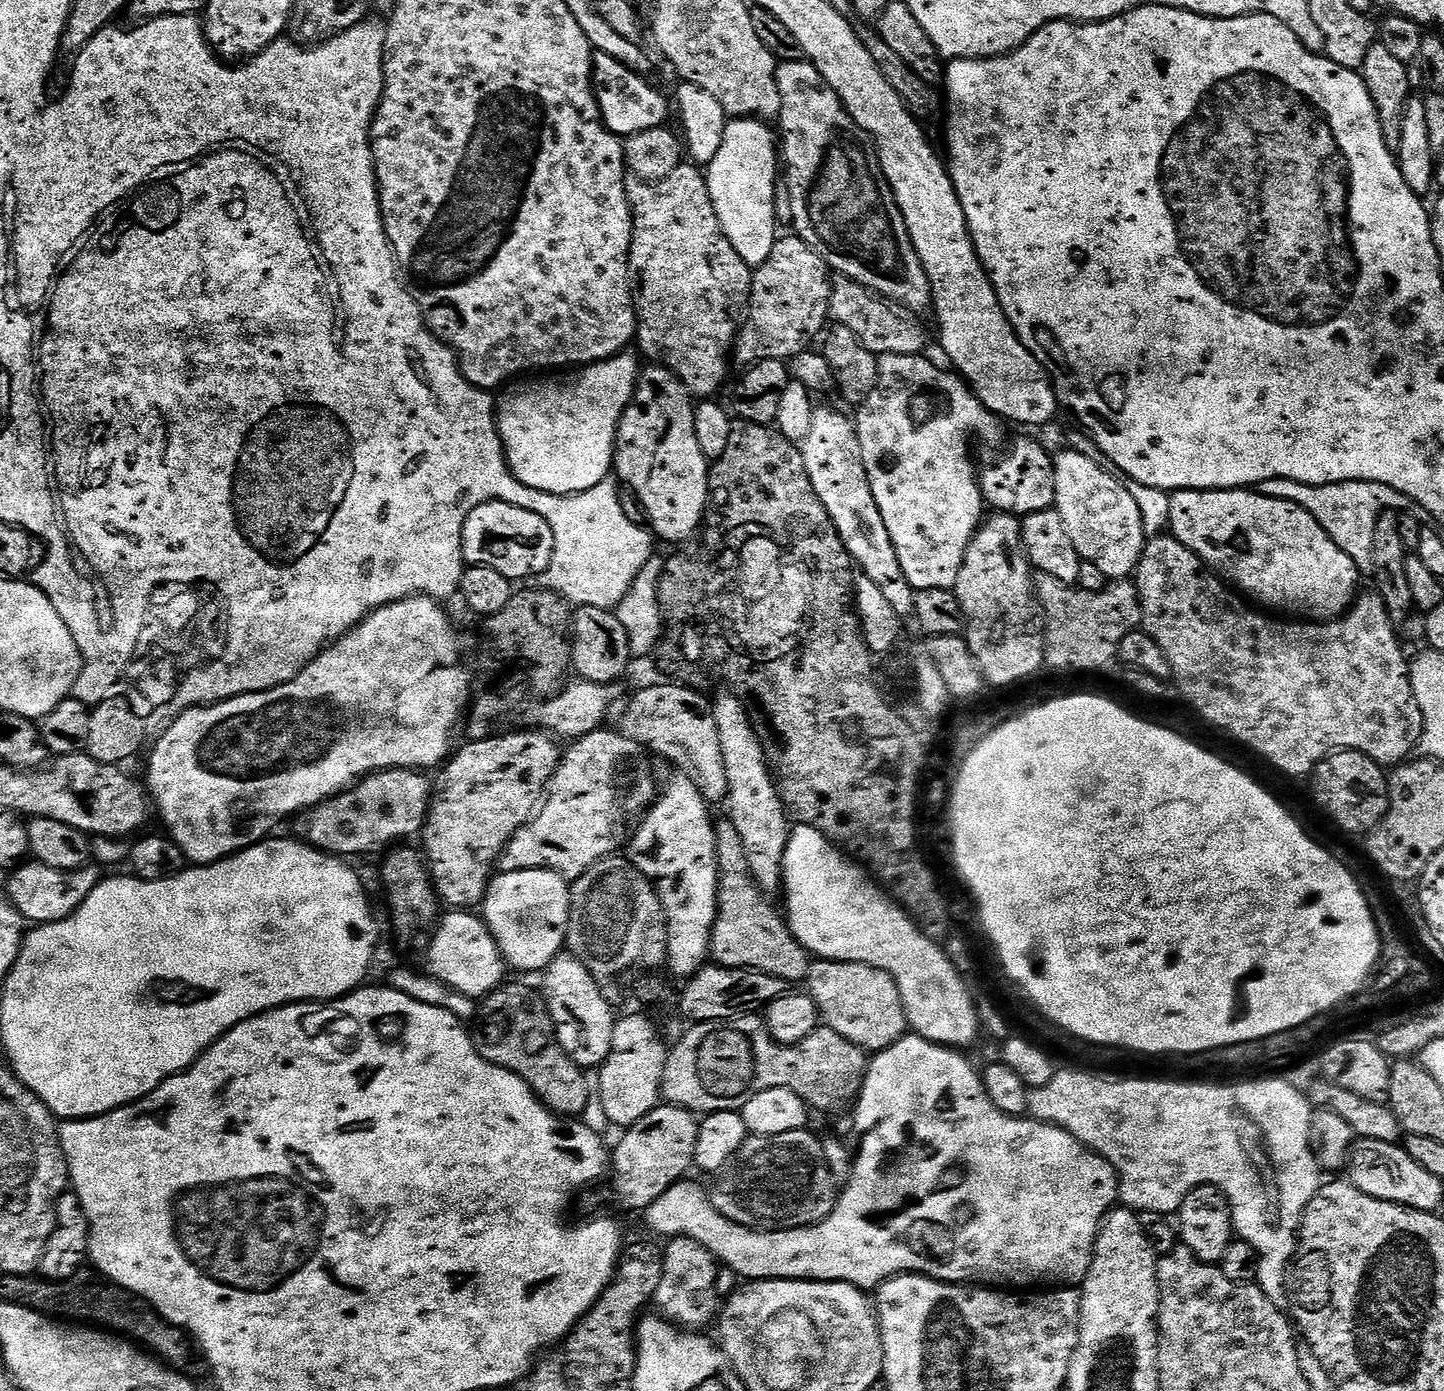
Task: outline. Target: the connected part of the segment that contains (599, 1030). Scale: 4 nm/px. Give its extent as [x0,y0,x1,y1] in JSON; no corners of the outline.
[542,954,618,1069]

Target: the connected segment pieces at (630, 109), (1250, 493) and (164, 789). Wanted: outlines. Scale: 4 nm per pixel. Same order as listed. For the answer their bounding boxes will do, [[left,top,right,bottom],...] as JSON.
[[592,52,670,138],[1168,488,1362,622],[146,595,474,866]]

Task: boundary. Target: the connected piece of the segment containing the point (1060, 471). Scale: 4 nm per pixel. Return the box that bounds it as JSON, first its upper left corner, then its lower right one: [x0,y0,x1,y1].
[1056,450,1146,581]

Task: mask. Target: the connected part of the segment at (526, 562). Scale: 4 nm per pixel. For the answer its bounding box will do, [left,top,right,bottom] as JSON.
[462,500,554,582]

